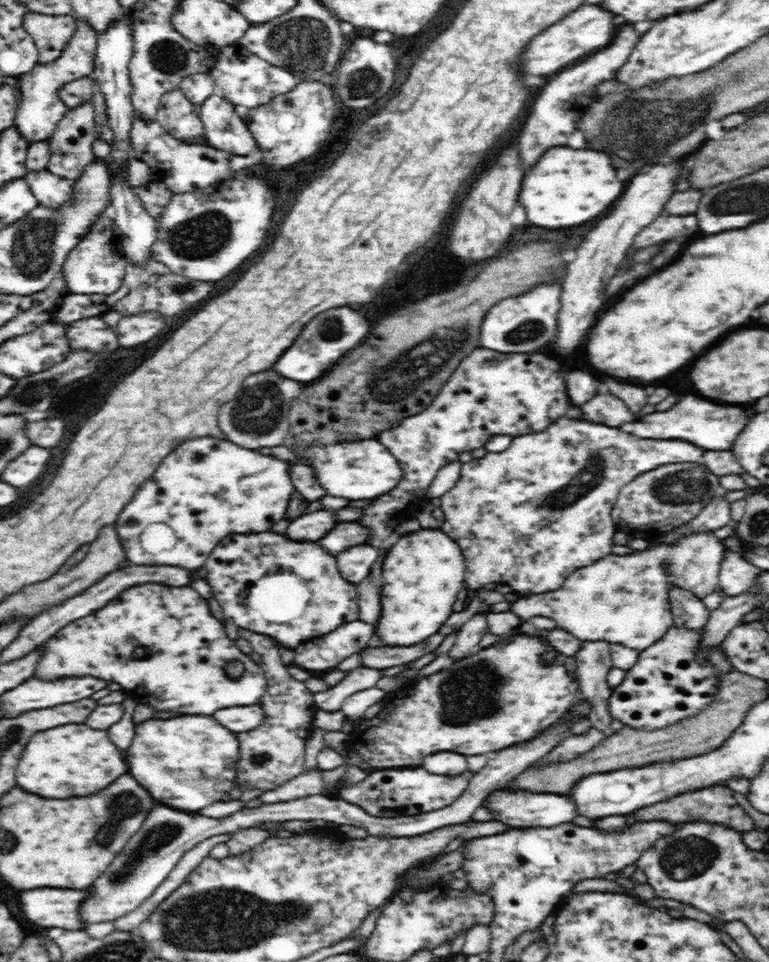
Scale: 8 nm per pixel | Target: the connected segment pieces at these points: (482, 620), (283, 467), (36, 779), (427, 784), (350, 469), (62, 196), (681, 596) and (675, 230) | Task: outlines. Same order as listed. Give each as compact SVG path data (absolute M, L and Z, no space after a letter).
M486 614L474 615L470 620L456 630L456 641L450 648L447 656L458 662L472 654L472 649L480 644L482 637L488 630L486 625Z
M200 437L180 444L132 497L118 515L115 528L127 560L135 566L180 566L196 570L205 566L212 548L228 535L246 535L270 530L285 518L287 504L296 492L291 479L290 461L261 454L228 440Z
M64 724L46 732L38 732L18 764L16 780L18 786L30 794L40 794L42 798L72 798L88 796L126 772L126 762L108 734L102 730L92 730L86 724Z
M424 768L414 770L378 770L368 774L362 782L334 791L336 798L360 806L370 816L378 818L396 818L396 816L414 816L430 810L440 810L452 804L466 790L464 776L434 776Z
M377 439L342 441L340 444L311 445L295 452L299 458L310 460L315 472L315 480L324 490L324 494L340 496L348 500L364 500L382 496L393 489L398 480L402 480L403 470L395 456Z
M45 170L28 171L24 177L33 196L39 204L48 207L61 206L66 199L72 199L73 183Z
M670 589L669 601L673 614L673 625L686 629L703 629L708 622L710 611L701 600L684 589Z
M662 213L654 222L636 235L630 251L678 240L684 236L692 236L694 232L699 232L696 214L672 216Z

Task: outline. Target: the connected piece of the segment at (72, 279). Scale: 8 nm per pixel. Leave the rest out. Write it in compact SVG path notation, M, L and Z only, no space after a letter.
M91 230L89 233L66 257L61 270L64 282L67 283L68 290L74 294L114 294L123 285L124 277L122 278L122 276L125 276L126 270L122 256L112 252L112 238L110 236L115 232L102 230L100 236L96 236L96 230Z

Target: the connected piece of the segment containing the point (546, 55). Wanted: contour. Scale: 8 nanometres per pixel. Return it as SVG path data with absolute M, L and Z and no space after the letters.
M590 4L590 6L580 6L576 12L572 12L570 16L562 18L560 22L556 22L554 26L550 26L548 30L544 30L542 34L538 34L530 46L526 48L526 52L522 54L522 64L524 76L548 76L554 74L570 64L574 64L576 60L580 60L582 56L588 56L590 52L598 52L598 48L603 49L606 44L610 44L610 36L614 34L614 16L610 16L610 12L606 12L602 6L598 4Z

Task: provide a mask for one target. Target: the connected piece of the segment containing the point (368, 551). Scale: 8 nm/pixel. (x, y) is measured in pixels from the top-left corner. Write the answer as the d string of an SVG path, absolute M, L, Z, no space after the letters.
M368 544L348 546L335 555L342 578L356 585L370 574L376 558L378 558L378 552Z

